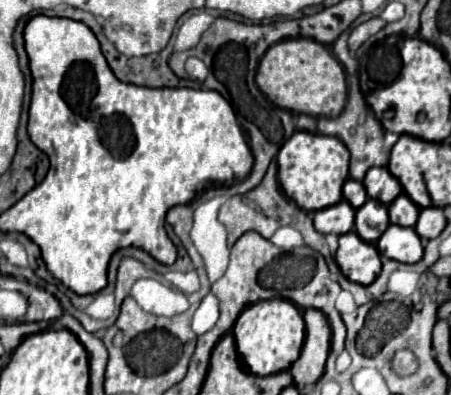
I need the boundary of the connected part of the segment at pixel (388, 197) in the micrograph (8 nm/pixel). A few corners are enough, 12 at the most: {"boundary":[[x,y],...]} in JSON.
{"boundary":[[372,167],[362,183],[384,205],[402,193],[386,167]]}

